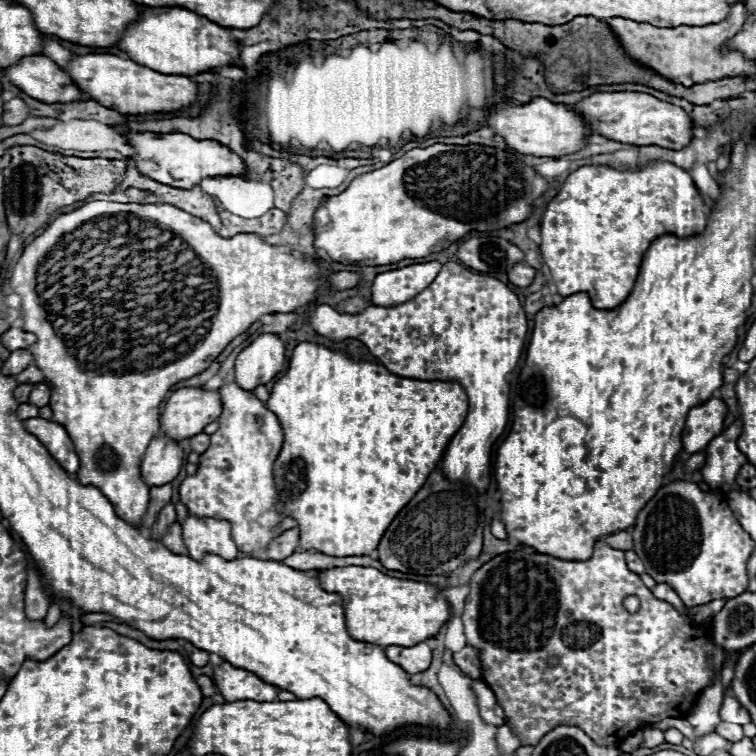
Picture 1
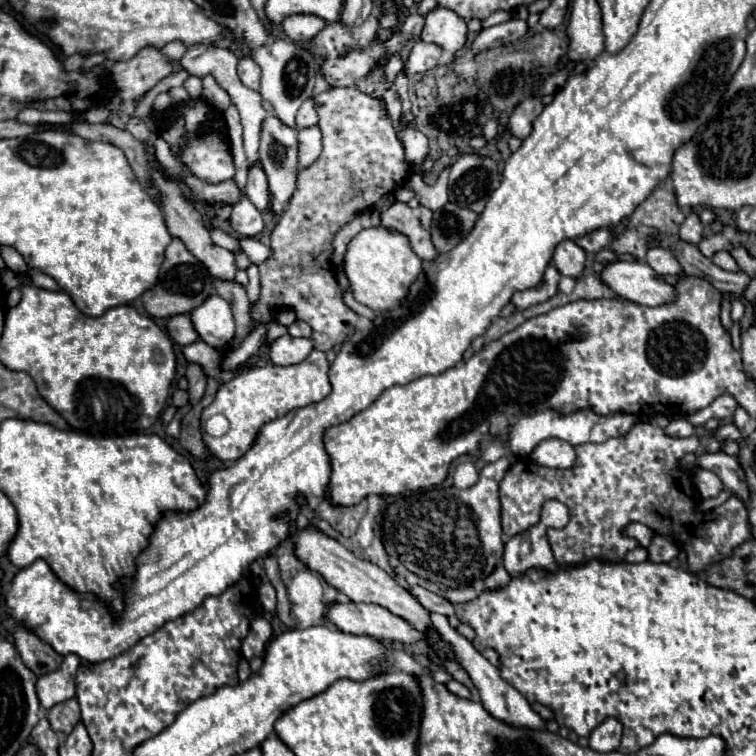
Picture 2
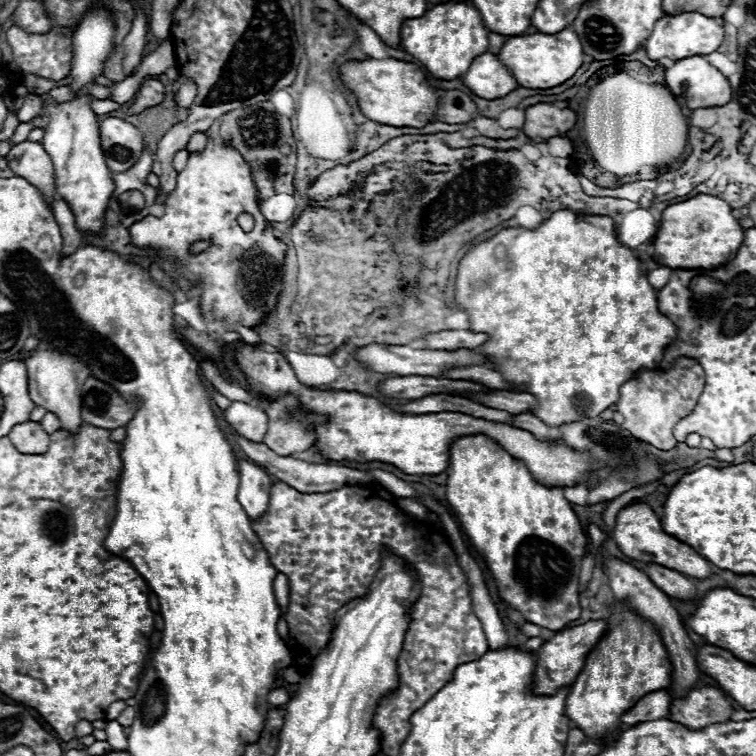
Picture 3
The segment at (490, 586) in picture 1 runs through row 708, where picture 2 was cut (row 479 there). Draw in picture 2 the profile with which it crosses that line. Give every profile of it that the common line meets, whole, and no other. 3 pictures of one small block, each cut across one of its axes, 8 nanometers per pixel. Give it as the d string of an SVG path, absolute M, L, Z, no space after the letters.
M636 422L628 434L608 438L600 444L580 444L576 446L576 464L568 470L552 470L538 466L530 458L518 458L514 466L510 466L508 474L500 482L500 502L502 502L502 530L506 536L514 536L528 526L538 524L540 510L546 500L560 500L568 506L570 522L562 528L548 528L548 542L554 552L558 566L574 566L588 562L592 558L600 560L614 560L622 562L624 556L630 552L626 546L626 536L622 536L622 530L630 522L642 522L650 526L656 534L670 534L674 542L686 550L688 564L696 572L704 562L712 562L716 554L728 554L732 546L740 546L740 542L746 542L752 538L750 524L748 524L748 512L744 502L740 498L730 496L722 506L710 510L710 512L696 512L694 500L692 500L692 482L690 474L680 468L680 458L686 452L698 452L700 440L698 436L690 438L670 438L664 434L664 430L650 422Z

